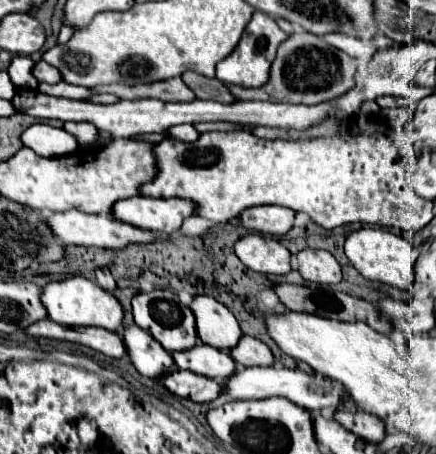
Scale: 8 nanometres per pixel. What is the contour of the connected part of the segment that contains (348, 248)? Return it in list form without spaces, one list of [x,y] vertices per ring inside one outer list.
[[[364,227],[348,235],[344,243],[344,253],[366,279],[396,285],[400,289],[410,289],[414,283],[414,265],[418,261],[418,251],[400,235],[378,227]]]

